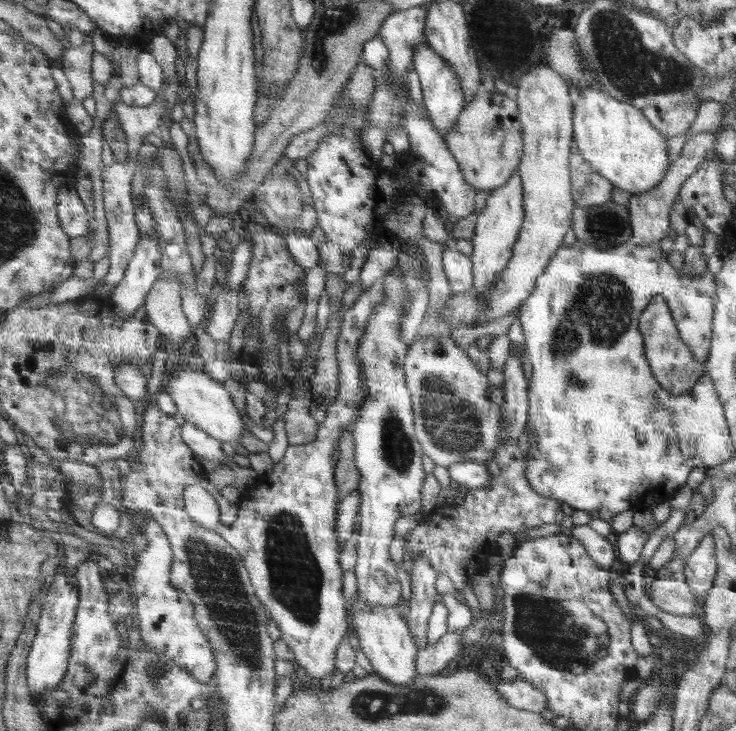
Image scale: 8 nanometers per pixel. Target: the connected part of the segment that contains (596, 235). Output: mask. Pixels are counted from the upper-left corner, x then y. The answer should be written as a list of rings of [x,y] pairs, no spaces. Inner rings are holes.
[[[604,202],[600,206],[578,207],[574,211],[574,233],[580,242],[596,246],[601,250],[612,249],[625,244],[631,239],[632,225],[630,225],[630,214],[627,206],[616,204],[616,202]]]

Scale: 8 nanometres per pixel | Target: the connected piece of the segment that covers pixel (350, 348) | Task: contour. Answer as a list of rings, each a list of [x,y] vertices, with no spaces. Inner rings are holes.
[[[400,254],[397,265],[393,270],[377,279],[371,288],[362,292],[353,306],[348,309],[341,322],[341,331],[338,335],[336,359],[338,360],[339,385],[335,401],[327,407],[326,418],[319,424],[317,437],[314,442],[305,445],[288,445],[284,456],[273,465],[273,470],[264,475],[265,483],[278,490],[280,494],[258,494],[257,490],[245,493],[238,508],[237,519],[228,527],[219,520],[220,513],[216,504],[209,499],[207,490],[202,485],[190,485],[184,492],[185,509],[198,524],[220,533],[222,537],[233,545],[242,556],[249,576],[253,580],[253,587],[257,596],[270,609],[274,622],[281,632],[281,639],[289,645],[295,654],[295,660],[302,666],[308,678],[320,679],[324,684],[330,680],[334,672],[334,658],[337,658],[338,645],[346,636],[348,630],[348,614],[346,602],[342,598],[342,573],[339,565],[340,546],[337,541],[337,488],[334,484],[335,464],[338,458],[339,436],[344,429],[353,430],[353,422],[357,419],[357,412],[361,408],[361,400],[365,398],[365,384],[361,381],[362,361],[358,361],[360,340],[364,338],[364,330],[368,326],[370,315],[386,300],[386,278],[396,275],[402,284],[403,311],[405,316],[409,308],[412,293],[406,282],[406,277],[400,269]]]

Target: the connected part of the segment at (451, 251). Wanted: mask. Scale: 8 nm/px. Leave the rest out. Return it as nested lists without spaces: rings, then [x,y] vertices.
[[[453,246],[442,252],[443,270],[453,294],[462,294],[472,289],[472,262]]]

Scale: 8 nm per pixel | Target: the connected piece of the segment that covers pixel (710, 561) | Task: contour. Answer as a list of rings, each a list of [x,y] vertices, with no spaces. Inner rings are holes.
[[[707,534],[689,554],[685,562],[685,577],[696,592],[697,600],[703,603],[713,587],[717,575],[717,558],[713,536]]]

